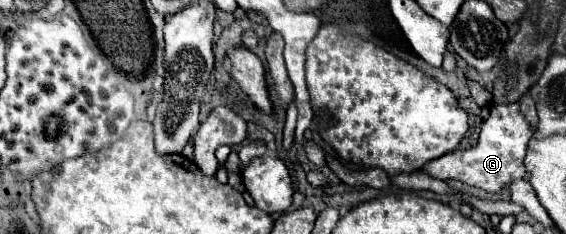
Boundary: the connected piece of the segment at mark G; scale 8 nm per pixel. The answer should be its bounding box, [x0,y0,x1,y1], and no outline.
[421,104,533,192]

